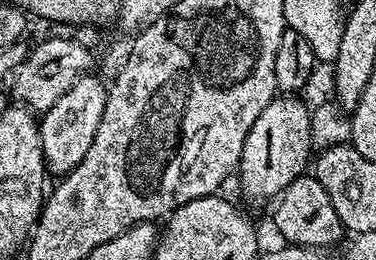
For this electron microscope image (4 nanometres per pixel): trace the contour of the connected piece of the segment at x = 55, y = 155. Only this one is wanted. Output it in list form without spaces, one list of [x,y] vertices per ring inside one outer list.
[[[87,73],[52,105],[41,116],[38,132],[42,142],[42,156],[46,162],[46,170],[51,176],[61,177],[67,175],[80,161],[84,161],[84,153],[92,146],[92,141],[96,137],[96,129],[100,129],[100,117],[104,117],[104,105],[106,104],[106,93],[108,87],[104,82],[94,76],[94,73]]]

